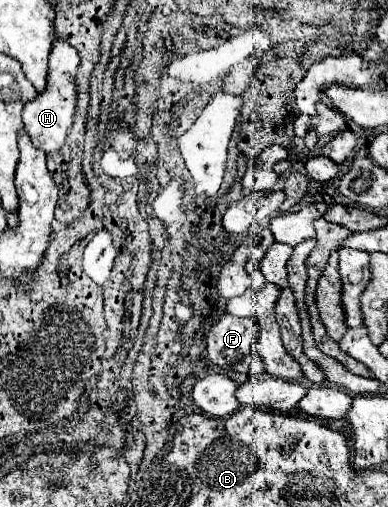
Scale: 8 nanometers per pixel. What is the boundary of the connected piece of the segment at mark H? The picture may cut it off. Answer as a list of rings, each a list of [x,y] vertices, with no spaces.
[[[53,39],[53,47],[51,47],[51,55],[49,55],[47,85],[45,85],[45,89],[41,93],[37,93],[37,97],[31,103],[25,103],[25,107],[21,111],[25,131],[29,133],[35,147],[43,149],[45,153],[53,153],[63,145],[63,141],[65,141],[65,137],[69,133],[69,127],[73,123],[75,103],[77,103],[77,93],[75,93],[77,67],[79,67],[77,49],[73,49],[67,41]]]

